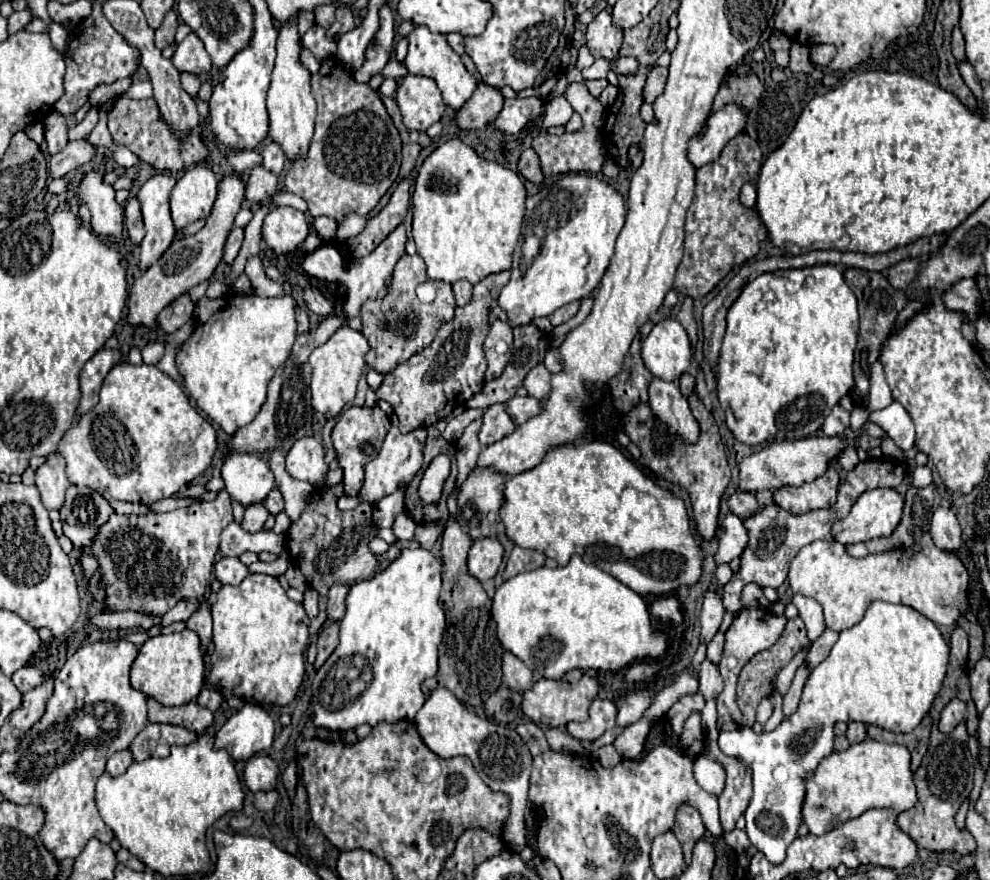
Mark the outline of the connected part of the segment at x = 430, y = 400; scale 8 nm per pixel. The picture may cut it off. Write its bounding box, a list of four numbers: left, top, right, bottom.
[376,271,510,433]

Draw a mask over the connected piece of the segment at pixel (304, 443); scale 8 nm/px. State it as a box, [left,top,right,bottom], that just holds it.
[286,437,328,487]

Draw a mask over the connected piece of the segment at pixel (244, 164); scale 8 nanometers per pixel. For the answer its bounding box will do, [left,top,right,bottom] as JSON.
[226,149,262,173]

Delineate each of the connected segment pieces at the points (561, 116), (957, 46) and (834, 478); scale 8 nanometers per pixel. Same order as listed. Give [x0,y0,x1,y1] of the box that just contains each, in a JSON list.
[[544,97,574,127],[952,27,966,61],[774,467,840,515]]

